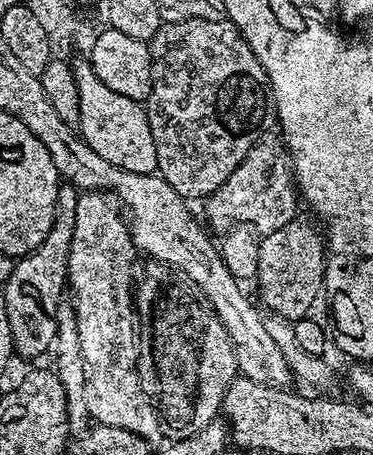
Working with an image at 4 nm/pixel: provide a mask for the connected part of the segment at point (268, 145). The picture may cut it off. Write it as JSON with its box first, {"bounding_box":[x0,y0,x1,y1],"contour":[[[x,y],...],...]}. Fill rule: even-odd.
{"bounding_box":[206,132,297,236],"contour":[[[268,132],[259,139],[257,145],[241,160],[241,164],[206,199],[206,225],[219,233],[226,235],[228,230],[250,227],[256,235],[262,236],[277,232],[277,228],[285,228],[296,217],[295,198],[297,202],[297,187],[293,177],[293,163],[291,155],[282,139],[274,133]]]}

